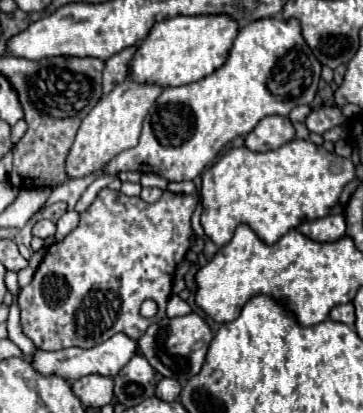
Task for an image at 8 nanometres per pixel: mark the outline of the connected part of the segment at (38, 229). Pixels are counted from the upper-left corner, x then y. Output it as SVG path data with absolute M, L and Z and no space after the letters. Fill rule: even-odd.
M38 220L34 224L34 228L32 228L32 236L44 238L44 240L50 238L50 236L54 236L54 232L56 232L56 224L52 220Z

